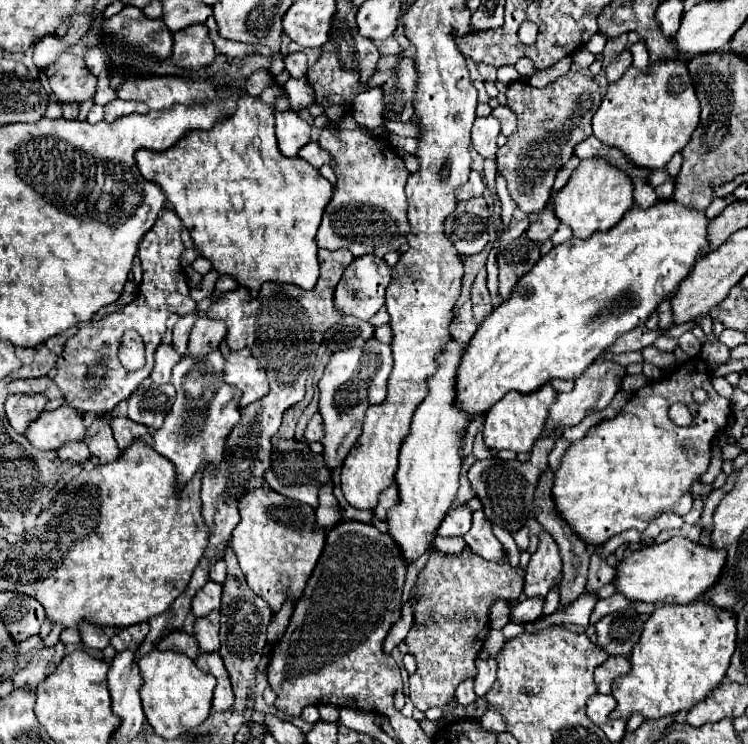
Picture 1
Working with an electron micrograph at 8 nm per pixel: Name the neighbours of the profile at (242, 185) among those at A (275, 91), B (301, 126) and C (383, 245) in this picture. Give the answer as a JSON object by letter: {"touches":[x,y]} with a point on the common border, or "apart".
{"A":{"touches":[265,103]},"B":{"touches":[276,140]},"C":{"touches":[322,216]}}

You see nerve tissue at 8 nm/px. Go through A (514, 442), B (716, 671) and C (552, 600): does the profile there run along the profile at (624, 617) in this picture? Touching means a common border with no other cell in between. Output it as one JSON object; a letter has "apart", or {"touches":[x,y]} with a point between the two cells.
{"A":"apart","B":{"touches":[638,639]},"C":"apart"}

